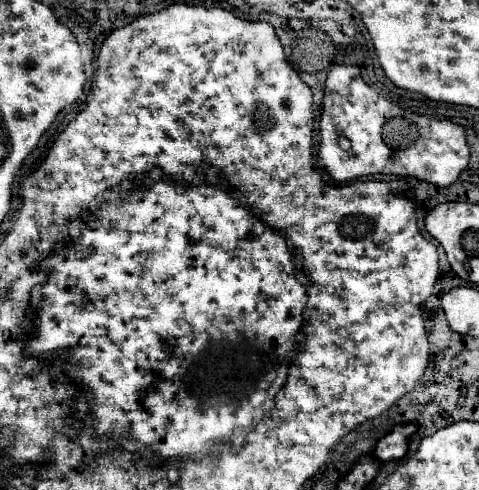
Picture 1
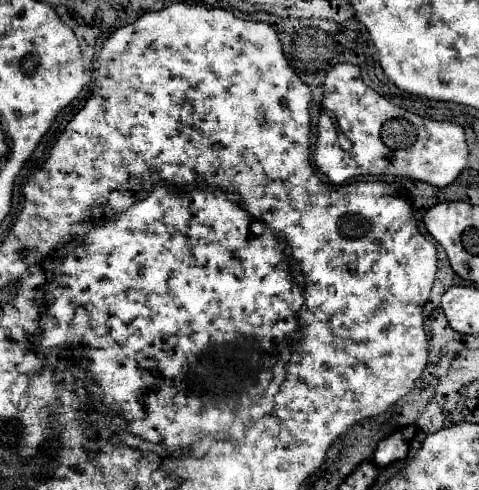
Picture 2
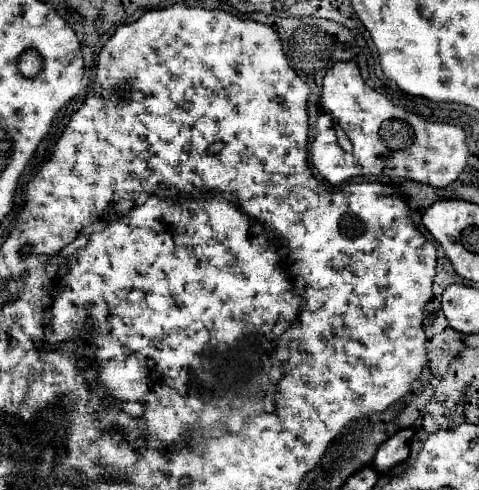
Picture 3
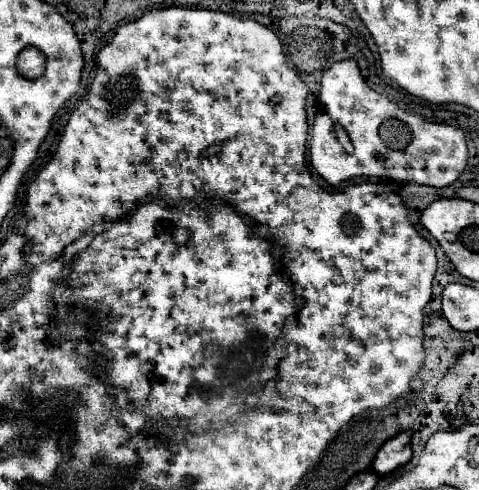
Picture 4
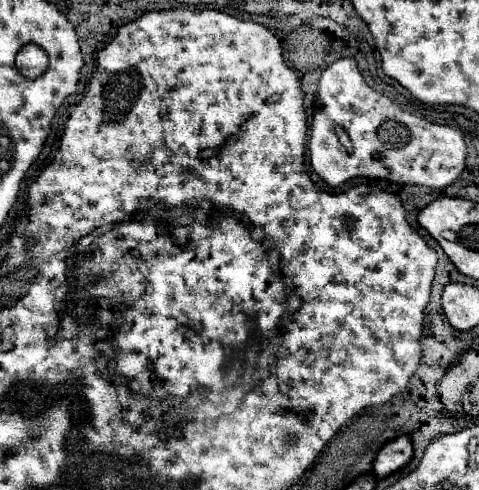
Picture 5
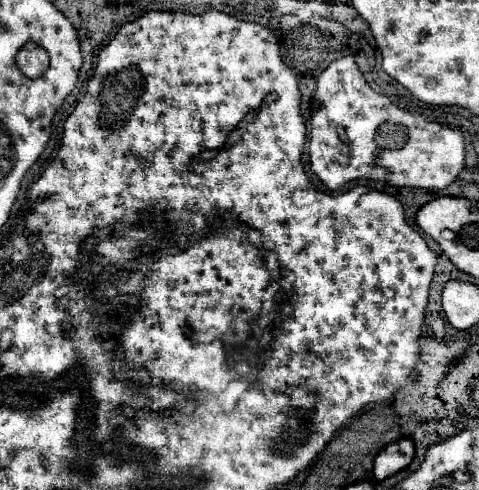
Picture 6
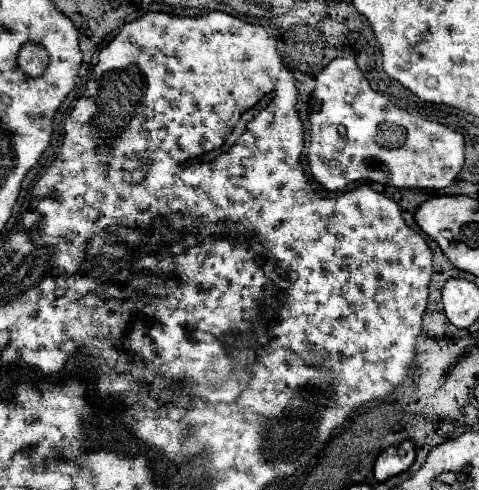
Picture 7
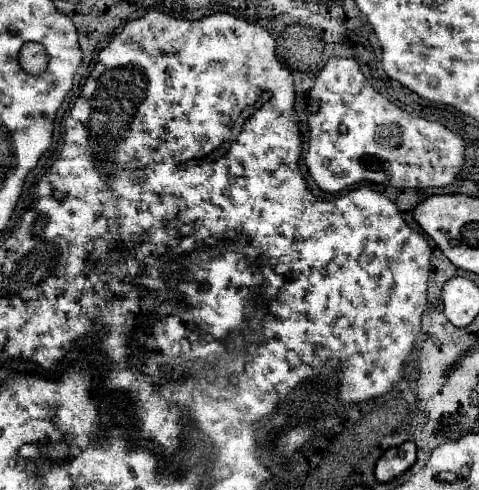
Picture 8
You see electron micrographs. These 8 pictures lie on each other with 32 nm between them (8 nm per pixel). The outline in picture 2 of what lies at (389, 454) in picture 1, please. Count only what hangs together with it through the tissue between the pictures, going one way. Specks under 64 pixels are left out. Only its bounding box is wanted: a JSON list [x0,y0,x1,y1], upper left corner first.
[374,428,412,468]

